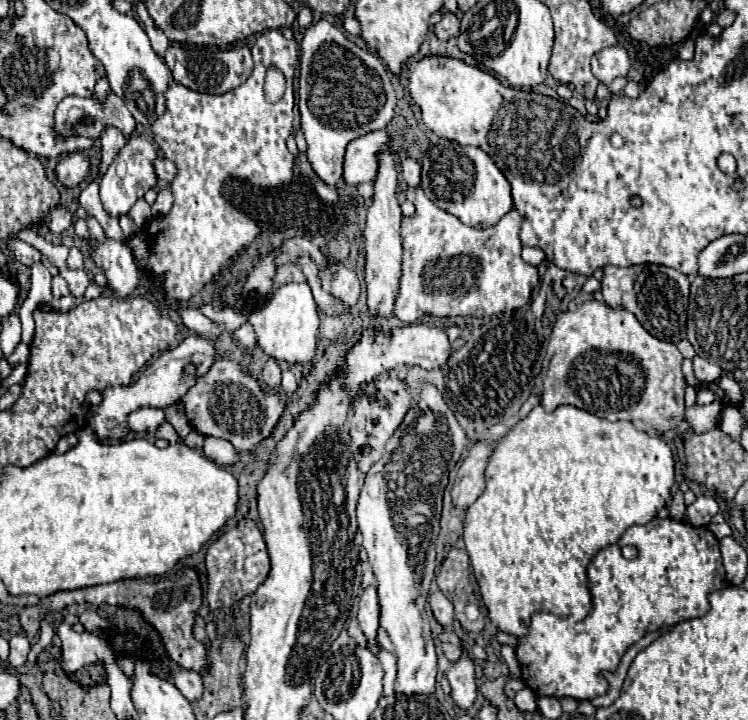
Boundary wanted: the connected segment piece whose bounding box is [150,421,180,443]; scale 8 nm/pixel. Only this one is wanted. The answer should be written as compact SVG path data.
M164 421L154 433L150 433L150 435L154 435L154 437L162 437L162 439L168 439L170 443L176 443L180 437L178 437L178 433L174 431L174 427L168 423L168 421Z

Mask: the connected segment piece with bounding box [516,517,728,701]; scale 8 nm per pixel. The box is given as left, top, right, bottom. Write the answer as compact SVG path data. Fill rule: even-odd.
M652 519L646 525L632 525L622 533L618 543L600 549L586 571L588 591L592 595L592 611L584 621L572 623L564 617L556 617L552 613L534 613L528 633L518 637L516 659L522 669L524 683L538 697L572 697L576 701L594 699L598 695L608 693L610 683L600 677L600 671L616 671L622 655L630 645L642 639L650 631L658 631L664 625L678 623L680 619L700 617L708 611L708 595L720 587L726 587L726 573L720 557L720 543L706 527L694 527L674 519ZM624 545L632 545L638 549L636 559L624 559L620 549Z

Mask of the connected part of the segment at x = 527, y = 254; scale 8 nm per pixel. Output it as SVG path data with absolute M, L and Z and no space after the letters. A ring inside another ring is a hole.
M522 247L522 259L530 265L540 265L544 261L544 251L540 251L538 247Z

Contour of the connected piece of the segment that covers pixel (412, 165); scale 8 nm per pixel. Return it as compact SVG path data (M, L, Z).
M402 153L400 167L402 167L402 177L408 183L408 187L416 187L420 183L420 163L410 159L406 153Z

